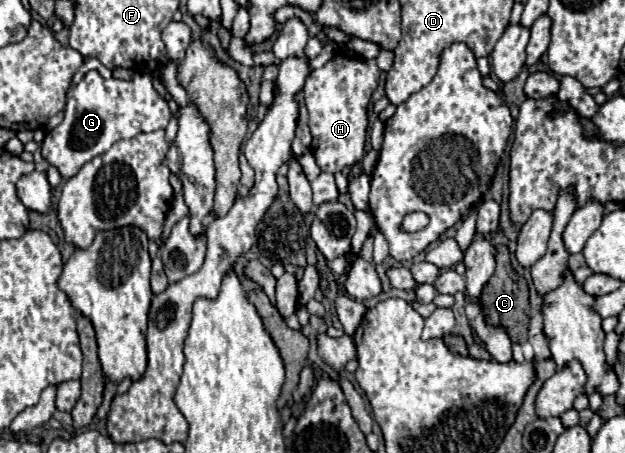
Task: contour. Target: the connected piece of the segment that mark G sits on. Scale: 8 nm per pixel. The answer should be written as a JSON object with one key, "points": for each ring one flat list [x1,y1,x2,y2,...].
{"points":[[88,72,80,84,70,88,64,112,64,120,48,132,42,142,42,156,48,164,54,164,64,178,74,176,84,162,104,154,122,138,134,138,140,132,166,128,172,116,166,100,154,90,150,76,140,72,130,80,106,80,98,72]]}

